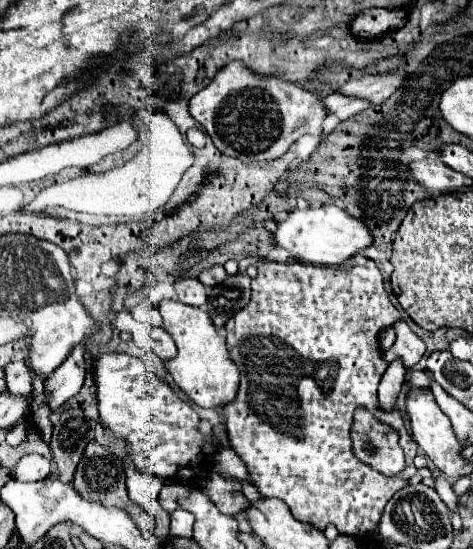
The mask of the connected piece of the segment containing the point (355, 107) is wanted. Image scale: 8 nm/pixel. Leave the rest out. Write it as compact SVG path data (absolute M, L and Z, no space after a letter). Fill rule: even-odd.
M333 92L333 94L329 94L329 96L323 100L323 106L325 106L325 110L327 110L329 114L335 114L335 116L343 122L343 120L359 114L361 110L365 110L369 104L367 104L367 102L361 102L361 100L357 100L357 98L347 98L347 96L343 96L343 94Z

